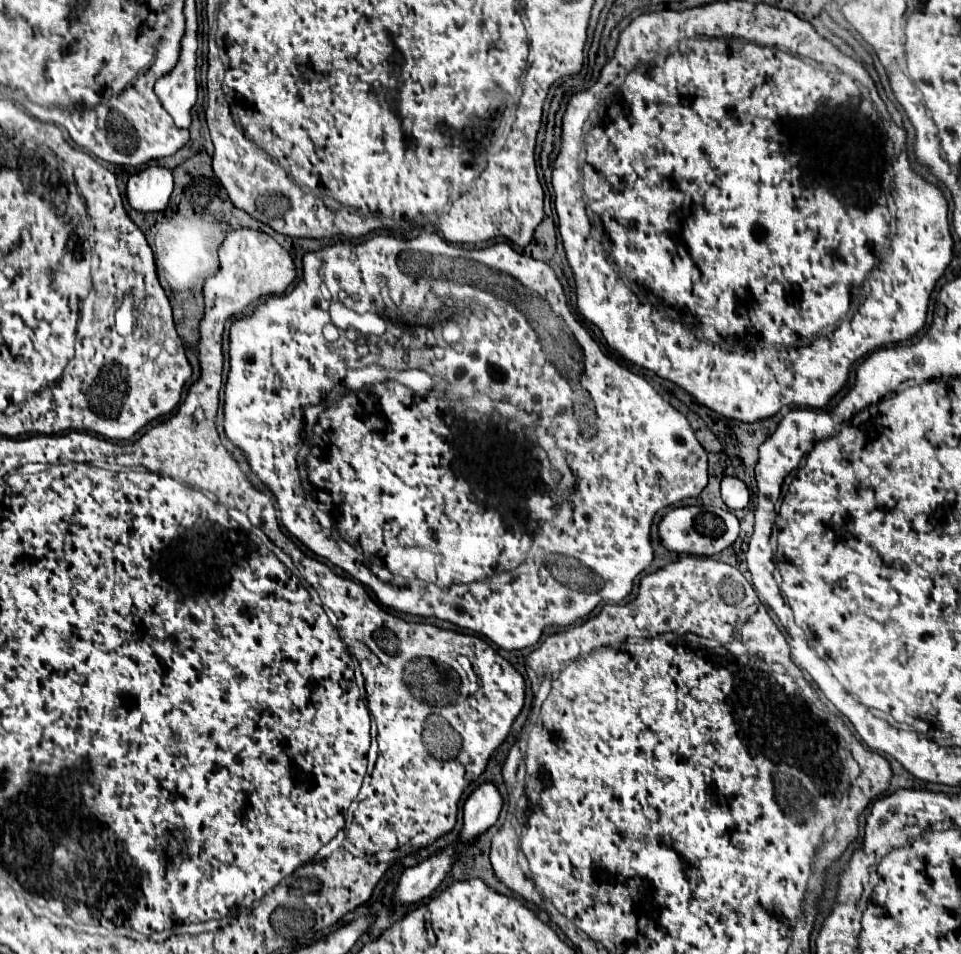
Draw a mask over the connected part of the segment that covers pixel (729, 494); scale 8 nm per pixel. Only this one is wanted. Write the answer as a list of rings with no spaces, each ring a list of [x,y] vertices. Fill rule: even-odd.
[[[725,477],[721,481],[721,499],[729,509],[745,509],[749,505],[751,493],[747,485],[737,477]]]

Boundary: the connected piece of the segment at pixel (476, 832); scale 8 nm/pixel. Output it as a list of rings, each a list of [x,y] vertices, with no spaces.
[[[493,783],[481,785],[465,803],[465,825],[459,835],[459,841],[471,845],[489,827],[493,827],[499,817],[501,803],[501,795]]]

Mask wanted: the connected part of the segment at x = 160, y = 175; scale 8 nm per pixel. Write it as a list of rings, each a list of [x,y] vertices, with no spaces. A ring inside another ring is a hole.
[[[151,165],[127,181],[125,197],[131,209],[141,213],[163,211],[173,193],[173,175],[165,167]]]

